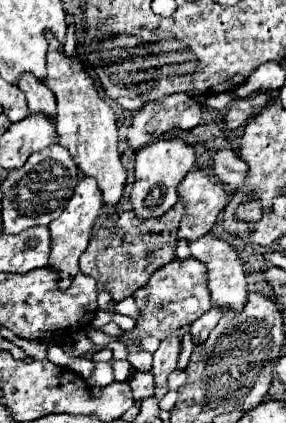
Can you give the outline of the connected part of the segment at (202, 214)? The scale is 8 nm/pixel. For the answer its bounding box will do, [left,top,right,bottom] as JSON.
[177,170,229,242]

